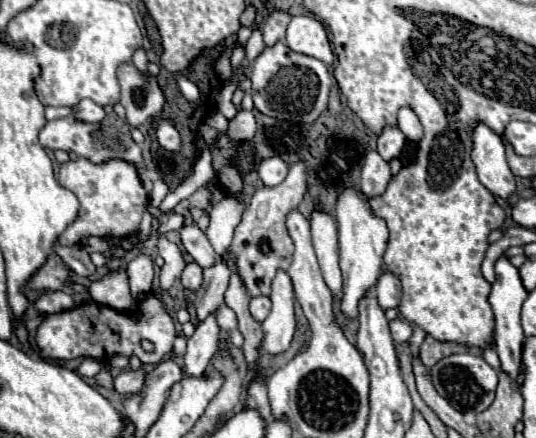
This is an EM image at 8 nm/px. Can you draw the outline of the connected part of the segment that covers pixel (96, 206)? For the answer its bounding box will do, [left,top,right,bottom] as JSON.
[57,157,149,245]

